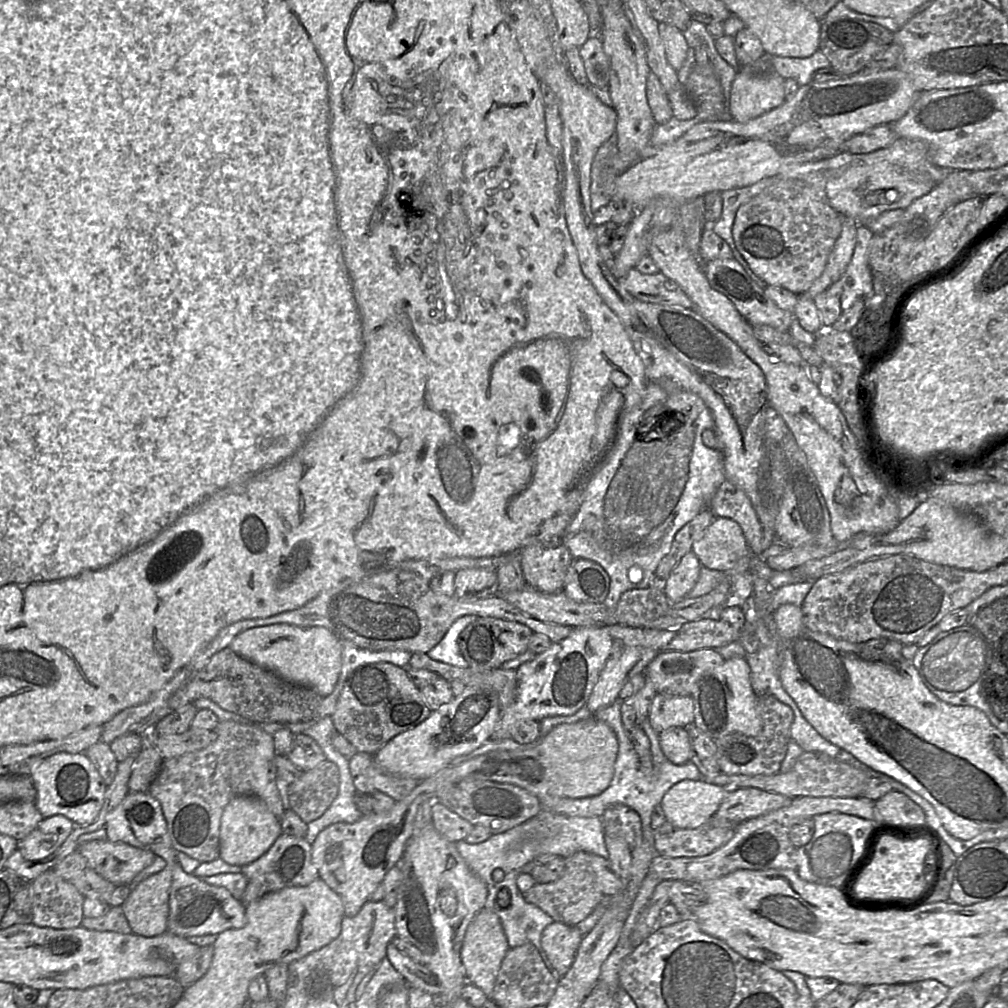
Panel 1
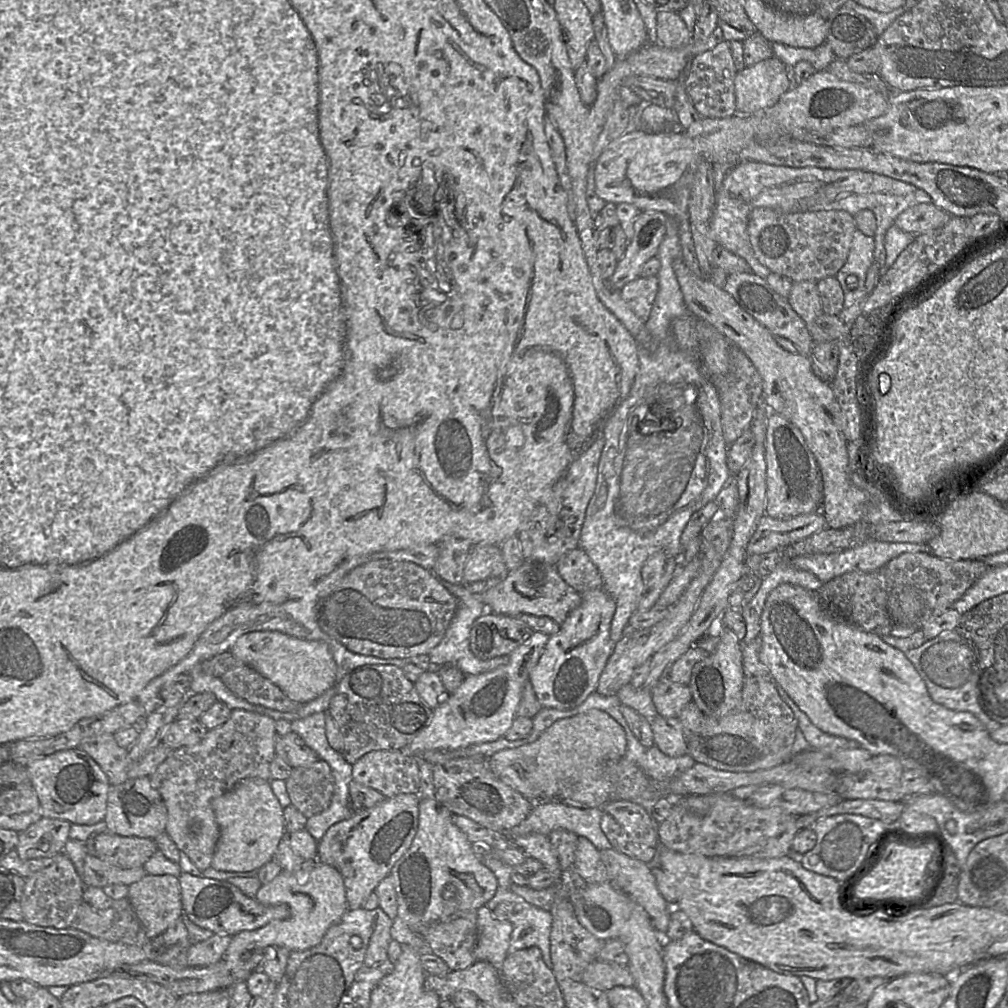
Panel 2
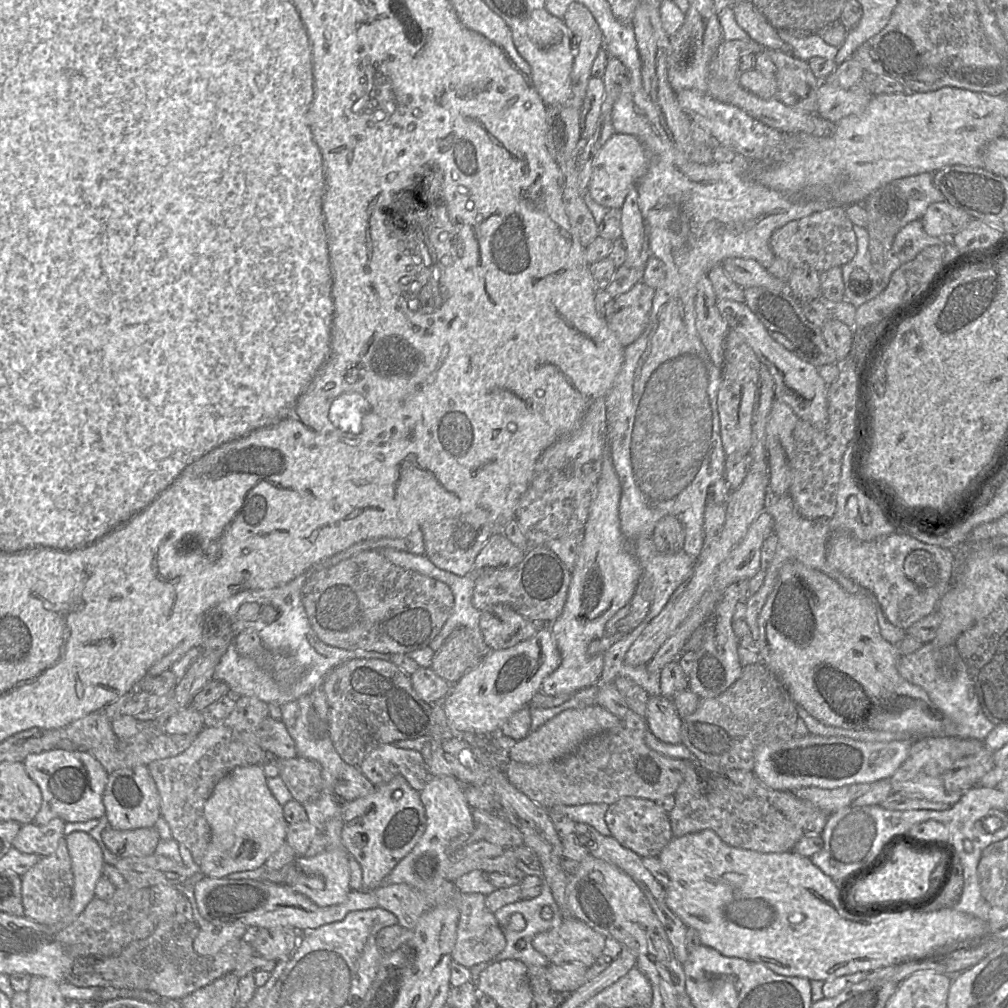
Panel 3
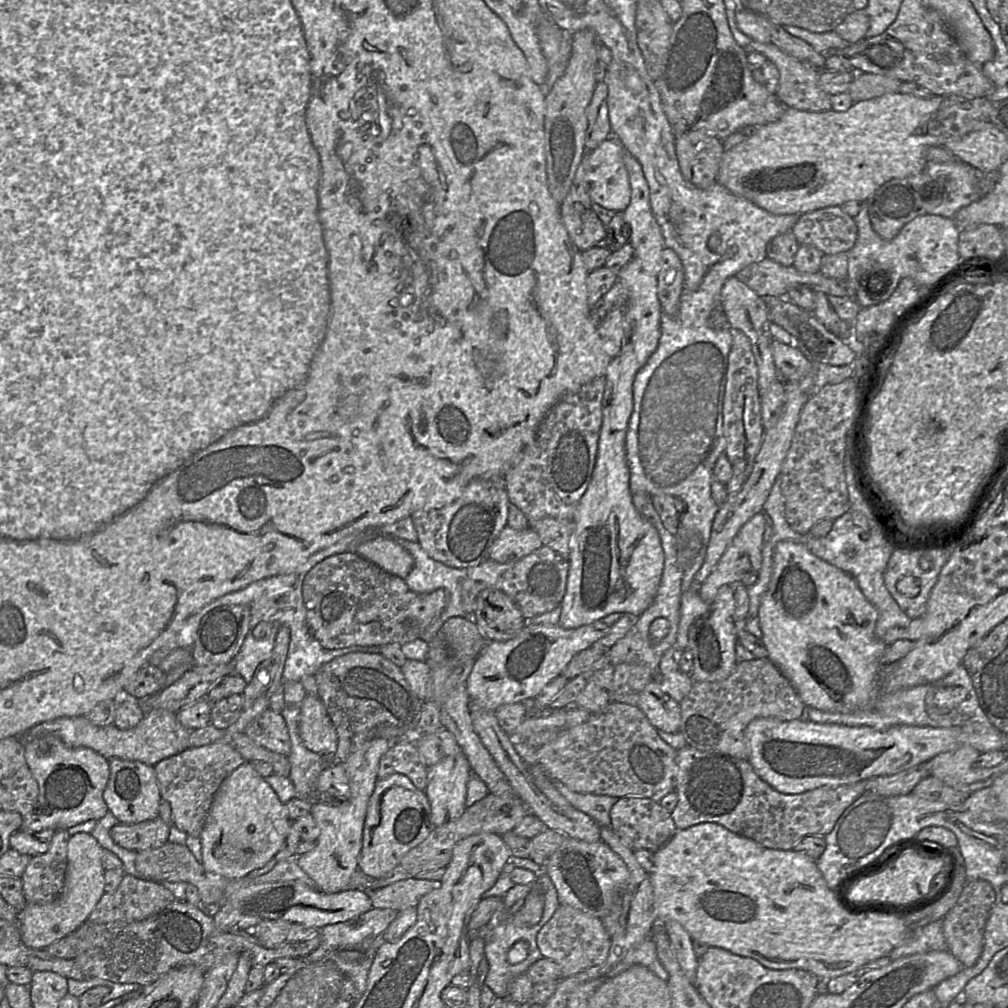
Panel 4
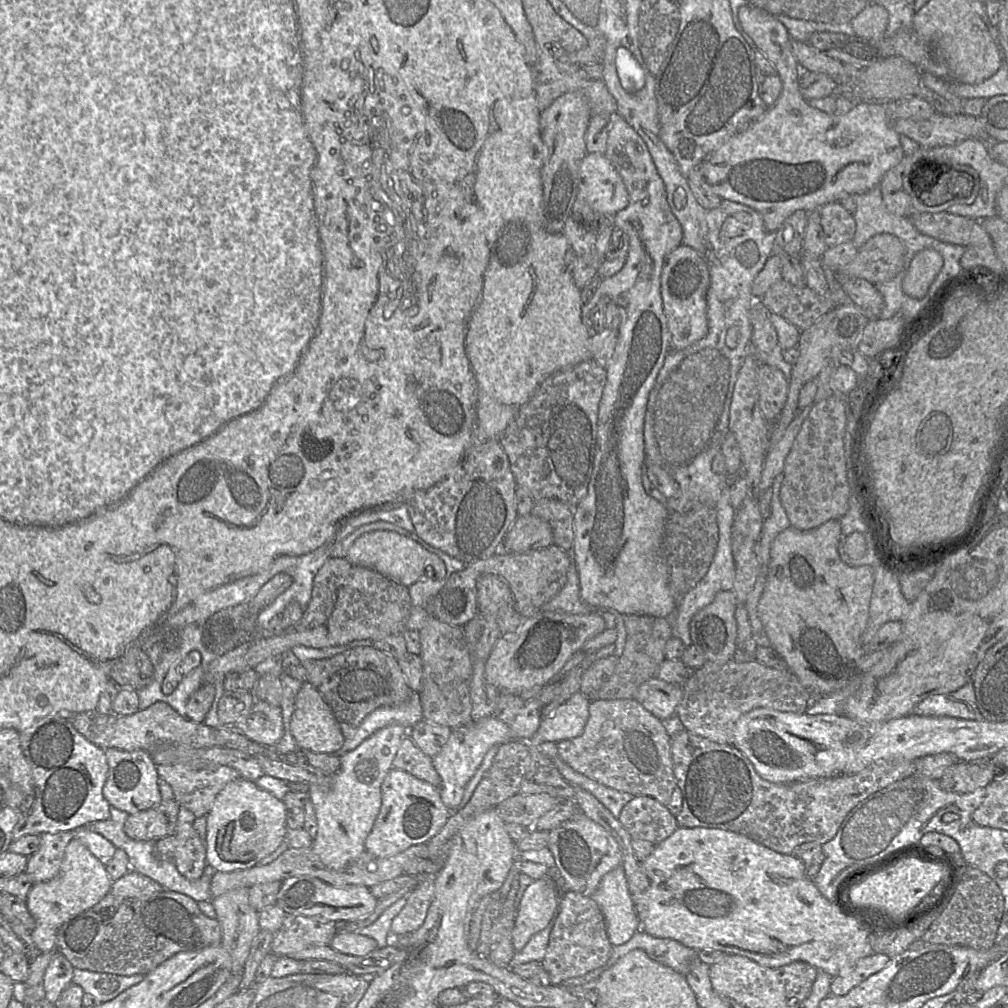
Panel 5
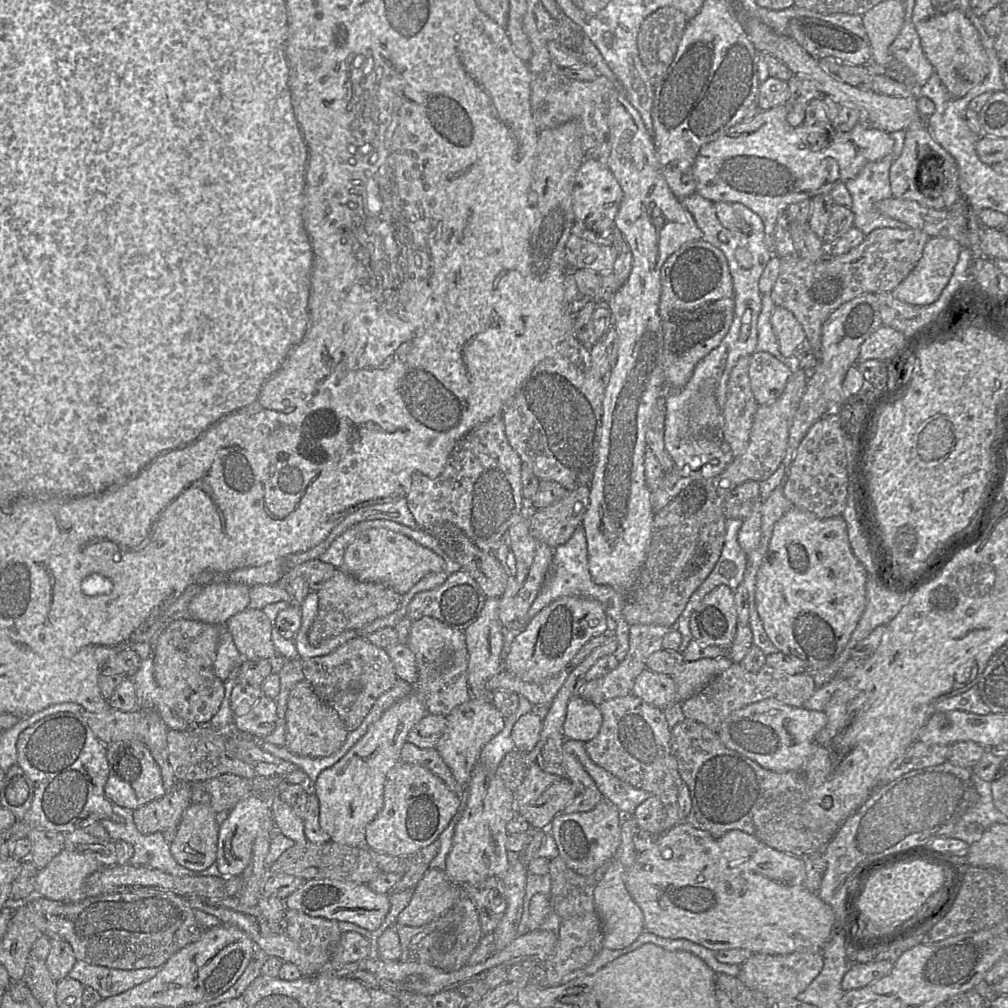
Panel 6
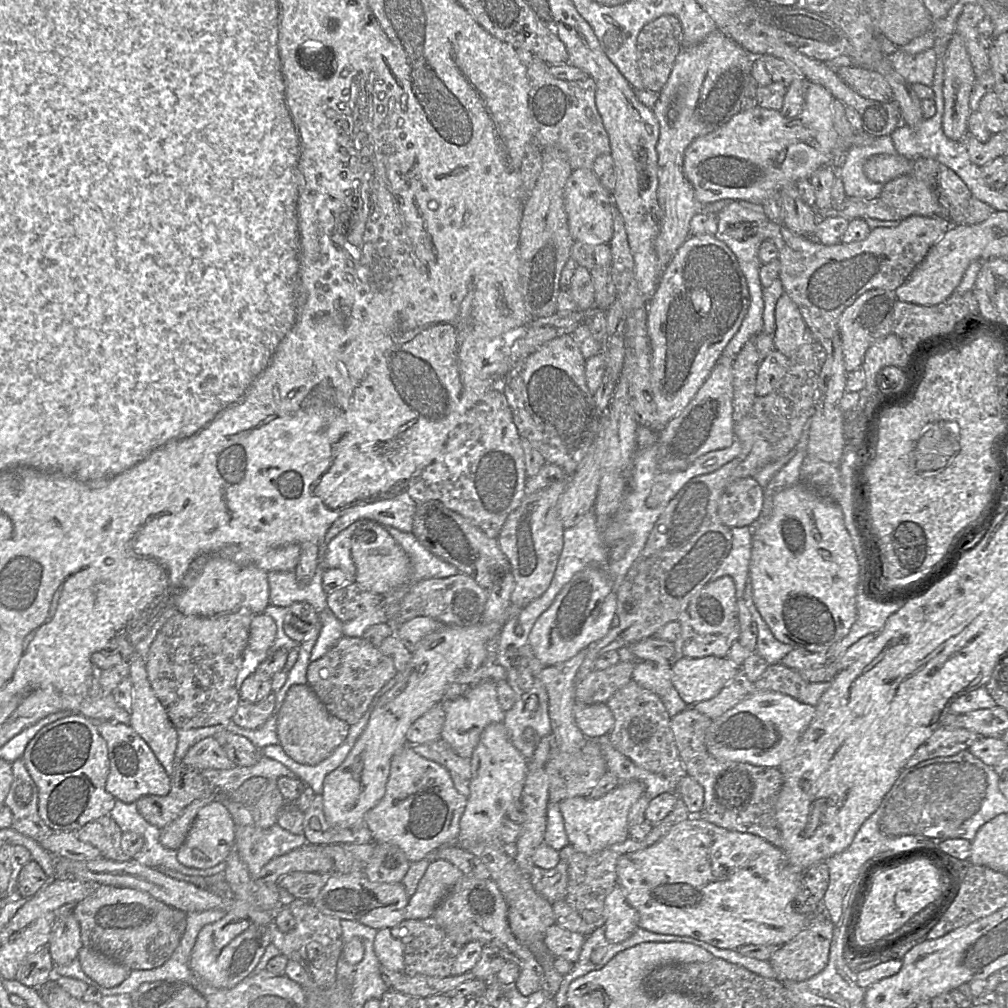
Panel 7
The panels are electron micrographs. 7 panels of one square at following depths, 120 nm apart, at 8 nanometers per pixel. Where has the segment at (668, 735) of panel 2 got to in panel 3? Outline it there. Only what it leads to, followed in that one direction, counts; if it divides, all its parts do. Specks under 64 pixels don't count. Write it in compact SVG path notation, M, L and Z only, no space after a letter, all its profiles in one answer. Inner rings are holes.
M662 695L649 696L646 722L648 730L658 740L668 744L681 743L682 719L673 699Z

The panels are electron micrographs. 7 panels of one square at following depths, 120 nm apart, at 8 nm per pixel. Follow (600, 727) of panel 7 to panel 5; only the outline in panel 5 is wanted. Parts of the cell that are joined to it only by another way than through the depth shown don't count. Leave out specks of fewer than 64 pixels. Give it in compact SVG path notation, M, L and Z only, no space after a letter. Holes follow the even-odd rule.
M581 692L572 695L567 701L555 709L551 715L541 720L538 730L531 739L519 741L528 741L530 750L531 745L538 745L542 742L558 743L561 740L580 736L589 718L590 702L591 701Z

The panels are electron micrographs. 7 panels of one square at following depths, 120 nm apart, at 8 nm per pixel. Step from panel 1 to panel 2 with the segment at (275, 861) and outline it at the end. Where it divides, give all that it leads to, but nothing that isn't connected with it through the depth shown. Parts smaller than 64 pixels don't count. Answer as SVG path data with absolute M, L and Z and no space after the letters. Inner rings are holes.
M306 829L285 831L272 860L279 864L282 871L291 873L312 868L318 862L317 843Z

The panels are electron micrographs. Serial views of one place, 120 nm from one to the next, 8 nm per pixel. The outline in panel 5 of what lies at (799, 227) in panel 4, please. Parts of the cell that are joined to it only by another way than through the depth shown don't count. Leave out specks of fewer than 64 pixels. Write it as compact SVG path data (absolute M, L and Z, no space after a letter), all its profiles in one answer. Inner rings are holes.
M839 202L828 203L818 209L826 246L834 247L854 238L856 223L854 215Z

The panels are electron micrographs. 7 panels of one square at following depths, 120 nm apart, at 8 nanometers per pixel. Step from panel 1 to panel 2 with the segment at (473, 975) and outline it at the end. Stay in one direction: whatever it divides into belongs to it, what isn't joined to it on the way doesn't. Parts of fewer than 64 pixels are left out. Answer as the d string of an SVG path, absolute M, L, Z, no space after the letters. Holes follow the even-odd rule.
M481 906L477 910L477 941L473 950L477 961L485 961L500 970L508 955L513 926L498 919L492 911Z

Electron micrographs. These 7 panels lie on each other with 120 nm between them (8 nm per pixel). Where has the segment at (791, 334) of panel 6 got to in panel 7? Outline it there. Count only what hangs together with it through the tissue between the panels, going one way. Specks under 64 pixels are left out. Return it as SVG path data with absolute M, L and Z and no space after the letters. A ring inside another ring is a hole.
M783 294L775 307L775 350L790 359L806 339L807 326L797 305Z

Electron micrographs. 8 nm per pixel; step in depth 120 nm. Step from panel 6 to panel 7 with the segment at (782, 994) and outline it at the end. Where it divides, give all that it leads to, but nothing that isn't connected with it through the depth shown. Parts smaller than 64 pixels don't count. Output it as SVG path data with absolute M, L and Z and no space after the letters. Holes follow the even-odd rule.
M821 909L812 915L808 925L791 941L780 946L771 956L769 963L780 982L801 982L821 972L829 959L830 945L833 937L833 924Z

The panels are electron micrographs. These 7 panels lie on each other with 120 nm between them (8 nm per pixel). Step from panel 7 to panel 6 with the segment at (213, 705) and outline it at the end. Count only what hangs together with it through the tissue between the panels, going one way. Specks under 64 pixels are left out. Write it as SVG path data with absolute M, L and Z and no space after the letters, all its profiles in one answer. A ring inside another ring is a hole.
M193 618L173 620L159 635L154 648L153 673L161 697L175 715L191 725L209 722L218 712L224 699L224 681L220 680L213 671L221 627L225 625L204 623Z

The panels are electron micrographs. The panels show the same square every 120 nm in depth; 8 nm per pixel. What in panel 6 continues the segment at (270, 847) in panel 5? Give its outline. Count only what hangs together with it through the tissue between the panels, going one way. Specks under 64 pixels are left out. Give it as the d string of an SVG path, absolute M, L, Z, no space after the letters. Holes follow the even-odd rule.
M250 794L239 801L228 817L219 824L217 858L215 864L222 877L238 877L250 862L252 848L260 829L275 831L270 803L264 798Z

